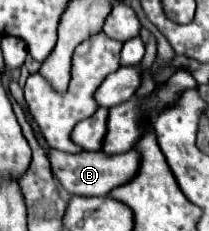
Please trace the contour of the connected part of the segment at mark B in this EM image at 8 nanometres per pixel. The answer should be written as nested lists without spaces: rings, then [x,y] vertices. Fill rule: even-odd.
[[[49,148],[47,150],[47,158],[49,158],[51,172],[53,172],[55,180],[71,196],[105,196],[113,188],[117,188],[119,184],[127,182],[127,178],[135,176],[137,162],[139,162],[139,154],[135,154],[133,150],[129,150],[125,154],[107,156],[103,152],[71,154],[71,152],[61,152],[61,150]]]

